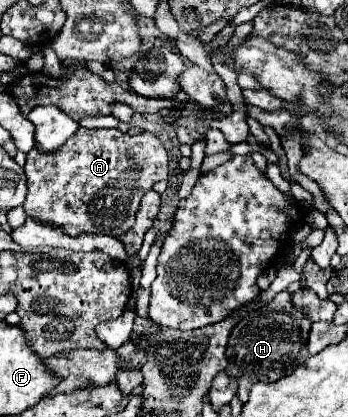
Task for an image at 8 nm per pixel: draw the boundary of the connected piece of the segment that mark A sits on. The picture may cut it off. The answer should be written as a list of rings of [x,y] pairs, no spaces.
[[[80,127],[56,153],[42,155],[32,149],[26,155],[26,177],[28,177],[28,197],[24,209],[28,217],[36,217],[44,223],[60,227],[64,233],[76,237],[80,233],[102,233],[102,235],[124,235],[140,205],[140,199],[154,183],[169,178],[168,154],[162,141],[152,133],[128,135],[120,129],[86,129]]]

